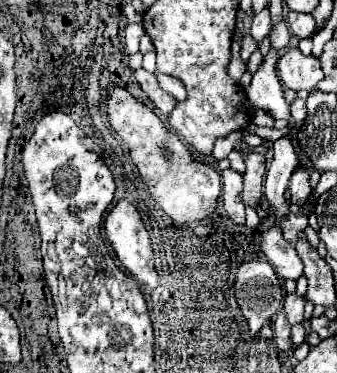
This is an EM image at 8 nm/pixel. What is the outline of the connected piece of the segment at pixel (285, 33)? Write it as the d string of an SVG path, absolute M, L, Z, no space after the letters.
M285 20L279 22L279 24L273 28L273 32L269 34L269 38L271 38L271 46L275 46L279 52L287 46L287 42L289 42L289 28L287 28Z

